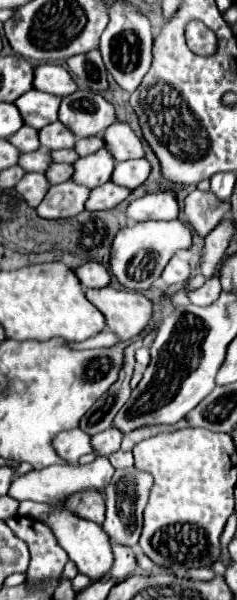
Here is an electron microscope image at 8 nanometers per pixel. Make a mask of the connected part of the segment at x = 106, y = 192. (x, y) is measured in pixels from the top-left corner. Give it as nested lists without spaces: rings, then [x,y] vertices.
[[[107,182],[107,184],[97,186],[97,188],[91,190],[91,196],[89,196],[85,208],[87,210],[111,210],[117,204],[121,204],[123,200],[127,200],[129,194],[131,194],[129,188],[113,184],[113,182]]]

